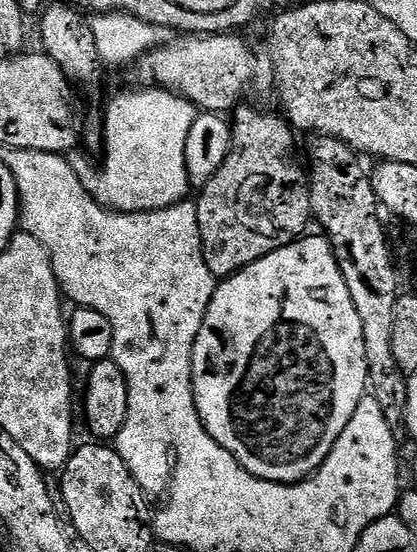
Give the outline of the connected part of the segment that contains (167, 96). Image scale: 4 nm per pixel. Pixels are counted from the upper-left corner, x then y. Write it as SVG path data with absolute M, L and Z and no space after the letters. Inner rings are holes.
M135 87L132 93L123 93L107 105L107 117L103 121L103 166L98 169L86 152L75 151L69 160L77 179L95 202L114 213L144 213L173 207L188 200L193 186L185 167L185 143L189 143L189 127L197 116L196 106L183 97L158 87Z

